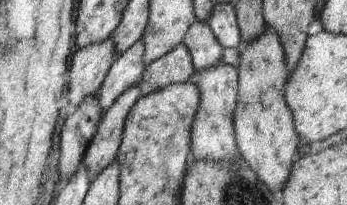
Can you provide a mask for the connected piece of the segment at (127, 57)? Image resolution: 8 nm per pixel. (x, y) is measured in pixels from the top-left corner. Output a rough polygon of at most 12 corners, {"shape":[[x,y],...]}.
{"shape":[[142,38],[117,56],[96,94],[103,115],[141,82]]}

